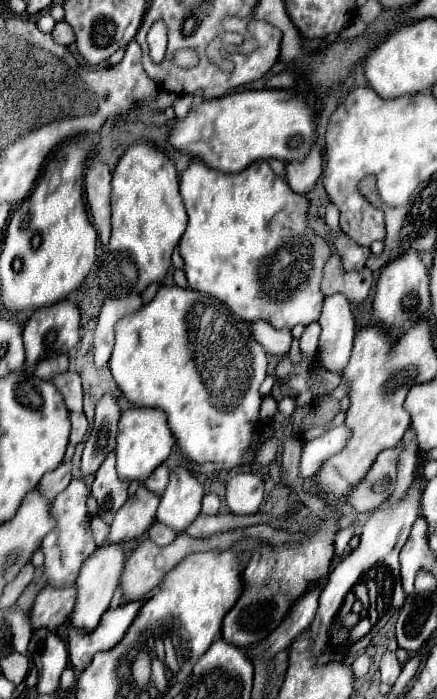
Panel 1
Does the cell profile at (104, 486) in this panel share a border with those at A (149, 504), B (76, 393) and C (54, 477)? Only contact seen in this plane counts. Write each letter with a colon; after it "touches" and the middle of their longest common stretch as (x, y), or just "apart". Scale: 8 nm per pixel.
A: touches (118, 510)
B: apart
C: apart

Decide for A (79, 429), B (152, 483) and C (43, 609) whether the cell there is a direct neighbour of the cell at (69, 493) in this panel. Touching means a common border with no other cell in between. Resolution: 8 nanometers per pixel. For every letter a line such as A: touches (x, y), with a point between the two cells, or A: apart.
A: apart
B: apart
C: touches (60, 586)

